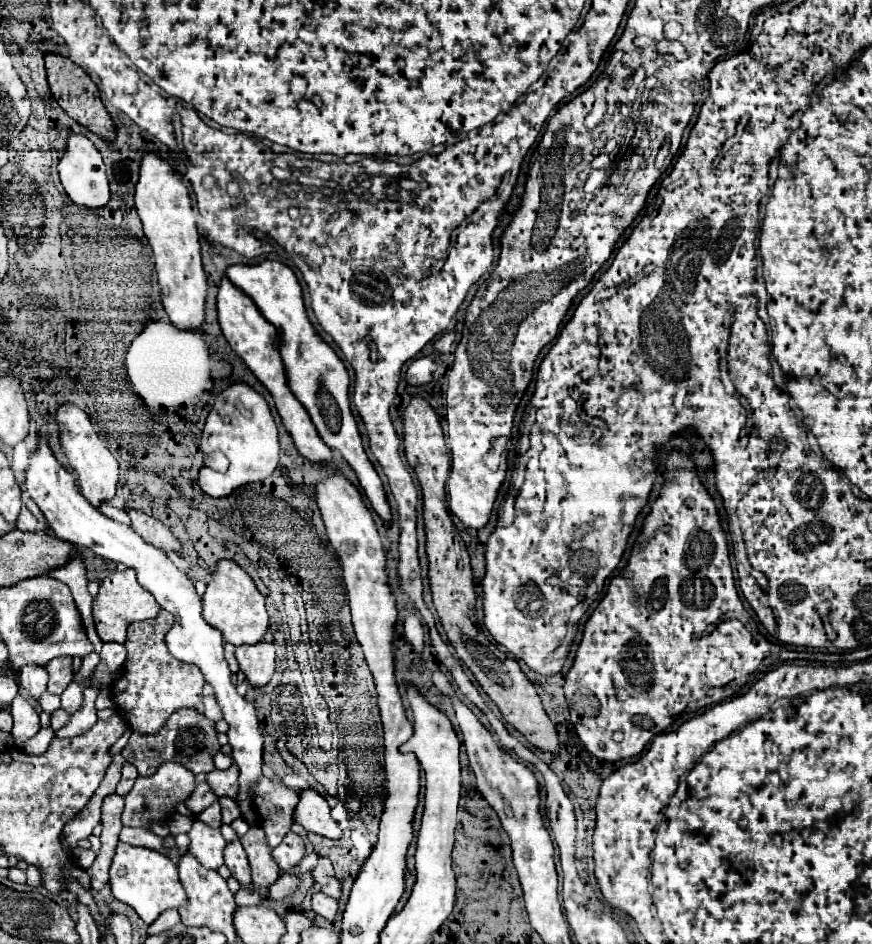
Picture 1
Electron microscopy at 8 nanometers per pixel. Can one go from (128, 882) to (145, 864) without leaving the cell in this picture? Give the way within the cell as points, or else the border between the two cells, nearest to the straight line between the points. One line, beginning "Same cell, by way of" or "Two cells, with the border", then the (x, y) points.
Same cell, by way of (139, 873)

